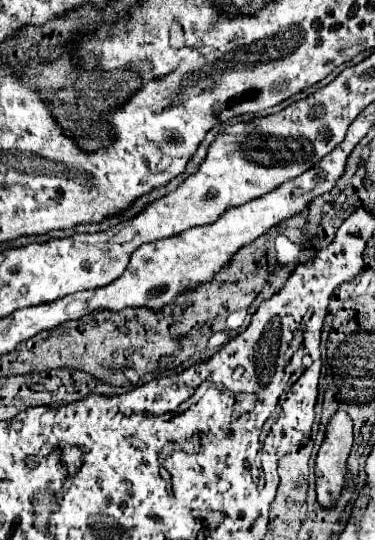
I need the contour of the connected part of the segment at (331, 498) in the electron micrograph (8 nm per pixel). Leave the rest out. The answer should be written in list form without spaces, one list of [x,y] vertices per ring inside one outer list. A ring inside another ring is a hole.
[[[338,411],[328,427],[316,457],[316,493],[324,509],[334,509],[346,481],[346,459],[352,449],[352,419]]]

